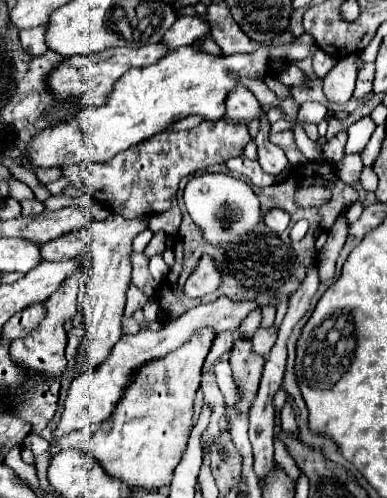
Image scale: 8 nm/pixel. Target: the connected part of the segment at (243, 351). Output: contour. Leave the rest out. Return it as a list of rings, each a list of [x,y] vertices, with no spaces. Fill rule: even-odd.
[[[237,339],[235,345],[233,345],[229,361],[231,361],[235,381],[237,381],[237,389],[239,389],[239,401],[235,403],[235,409],[239,413],[247,413],[249,407],[251,407],[251,401],[257,395],[265,359],[253,353],[251,341]]]

